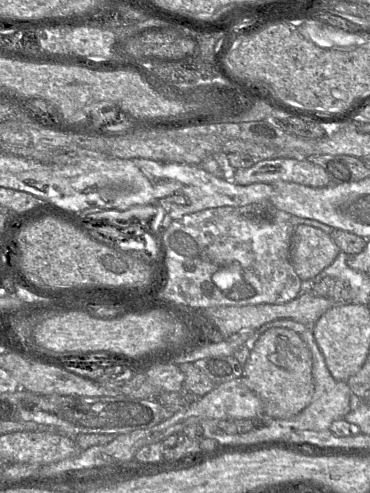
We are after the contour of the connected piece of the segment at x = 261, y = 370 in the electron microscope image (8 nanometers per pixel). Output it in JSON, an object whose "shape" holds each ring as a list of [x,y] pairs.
{"shape":[[[284,327],[263,332],[243,366],[242,379],[263,404],[263,418],[291,418],[307,407],[314,394],[311,352],[301,334]]]}

